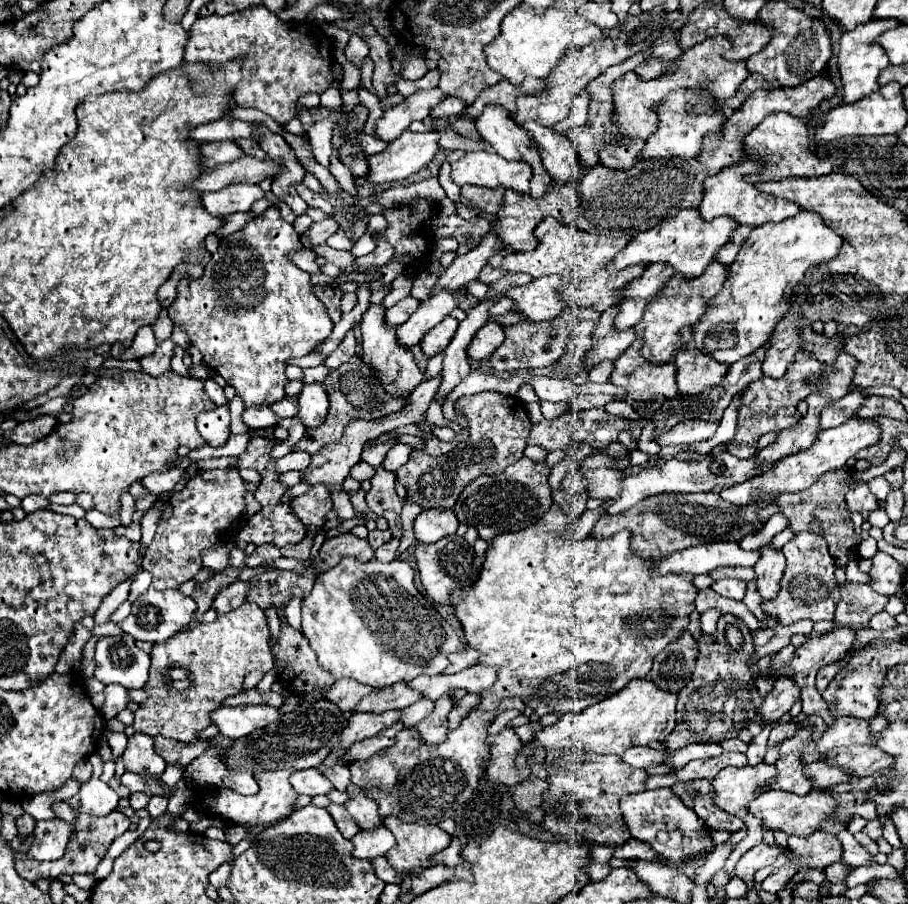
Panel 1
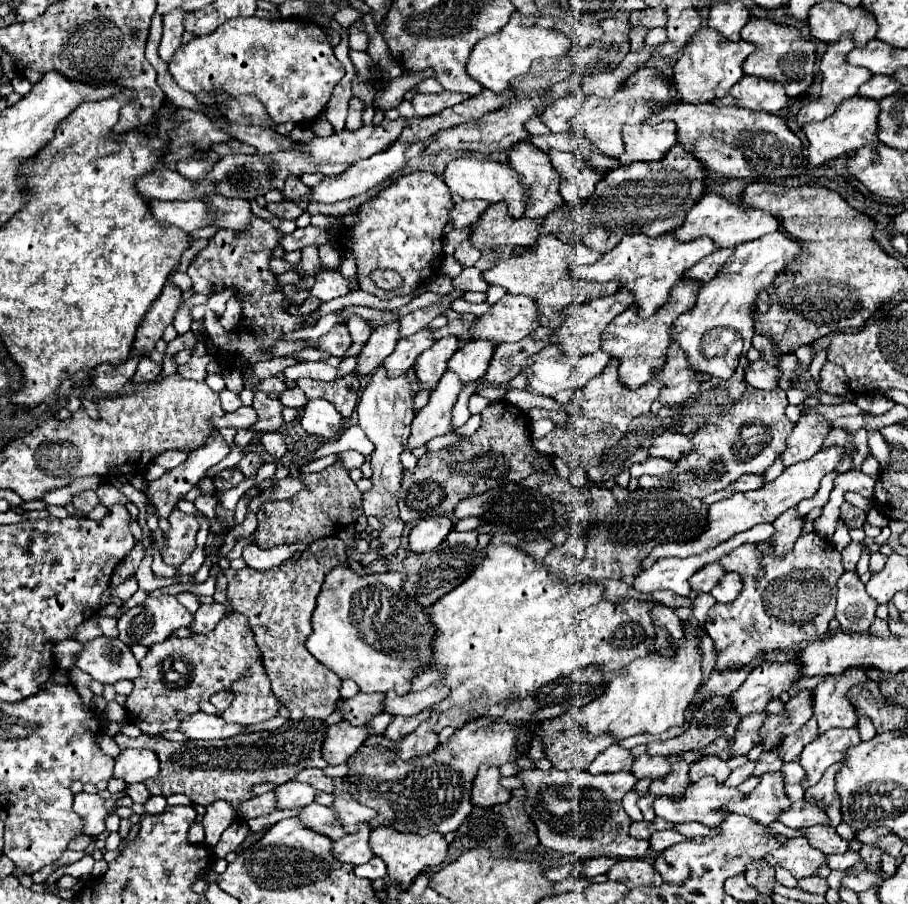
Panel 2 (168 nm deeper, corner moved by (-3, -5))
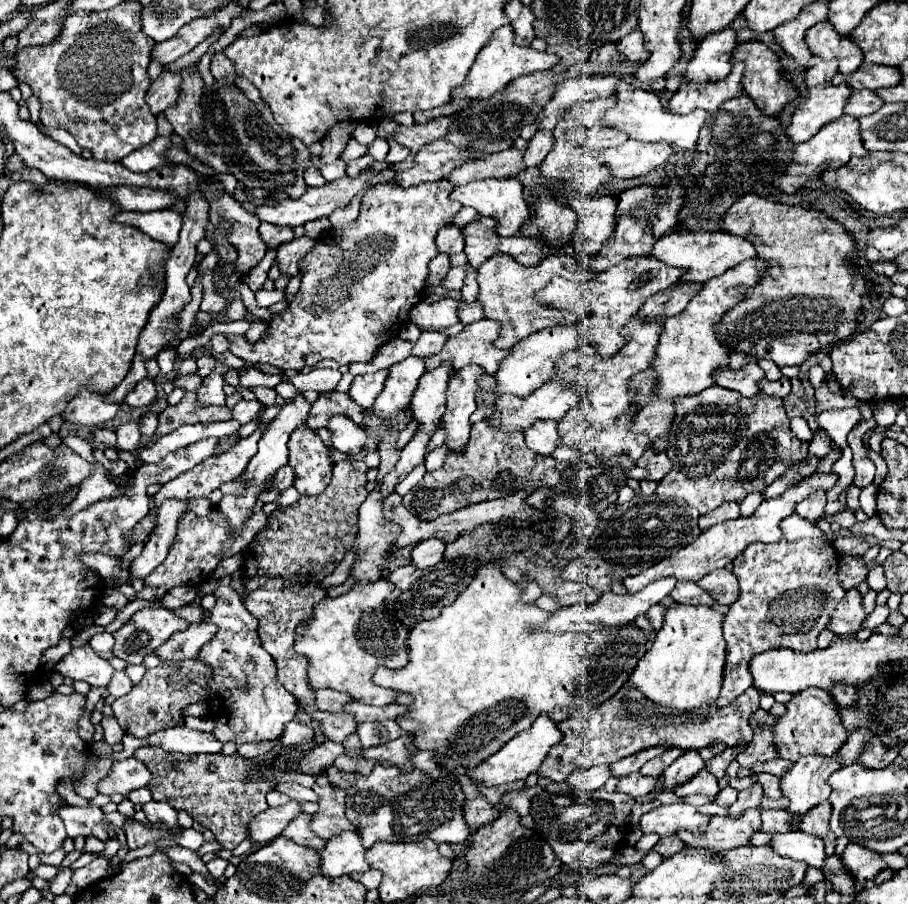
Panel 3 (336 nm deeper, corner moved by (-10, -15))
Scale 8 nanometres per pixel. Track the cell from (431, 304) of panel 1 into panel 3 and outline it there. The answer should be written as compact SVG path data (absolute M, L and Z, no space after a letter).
M409 356L401 364L391 366L389 380L385 382L383 392L377 396L373 410L385 420L395 418L399 410L409 406L417 382L423 374L425 374L425 358L419 356Z

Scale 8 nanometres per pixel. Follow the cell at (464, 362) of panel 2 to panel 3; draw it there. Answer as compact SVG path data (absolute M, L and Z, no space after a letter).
M477 364L457 370L447 388L447 410L443 414L443 428L447 432L447 446L451 450L461 450L469 440L471 422L469 416L475 412L475 392L479 390L479 378L485 372Z

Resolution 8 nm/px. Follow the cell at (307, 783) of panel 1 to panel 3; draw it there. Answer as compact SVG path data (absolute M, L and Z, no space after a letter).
M291 800L285 806L277 806L277 808L267 808L265 812L261 812L257 816L257 820L253 820L253 824L249 826L249 836L255 844L269 844L271 840L275 840L277 836L281 836L281 832L289 826L289 822L301 814L301 802Z

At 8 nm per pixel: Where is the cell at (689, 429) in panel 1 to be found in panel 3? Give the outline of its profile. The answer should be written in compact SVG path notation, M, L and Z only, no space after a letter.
M647 448L643 452L643 456L637 460L637 466L645 468L649 472L647 480L661 480L663 476L667 476L671 472L671 460L667 456L667 452L657 452L655 448Z

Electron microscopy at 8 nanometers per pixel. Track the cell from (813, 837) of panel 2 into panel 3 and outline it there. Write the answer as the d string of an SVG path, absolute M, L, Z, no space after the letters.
M801 830L773 836L771 846L781 854L795 860L805 860L809 866L821 868L825 864L825 844L823 838L805 834Z

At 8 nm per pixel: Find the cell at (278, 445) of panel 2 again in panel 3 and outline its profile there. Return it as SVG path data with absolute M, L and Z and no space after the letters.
M285 464L275 476L273 476L273 484L269 484L269 488L277 488L277 490L285 490L285 488L291 488L293 486L293 480L295 480L295 474L293 474L293 468L289 464Z

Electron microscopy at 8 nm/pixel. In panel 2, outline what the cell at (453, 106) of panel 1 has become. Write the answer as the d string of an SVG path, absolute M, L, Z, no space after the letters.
M438 92L438 94L416 94L412 100L412 106L416 110L416 116L432 116L438 114L444 108L456 106L464 100L468 100L468 94L454 94L454 92Z

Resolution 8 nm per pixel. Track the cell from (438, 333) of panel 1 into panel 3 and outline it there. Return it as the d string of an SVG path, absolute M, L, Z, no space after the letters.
M443 362L431 372L421 376L419 386L411 400L413 418L421 424L421 428L433 430L445 412L445 390L451 374L451 364Z

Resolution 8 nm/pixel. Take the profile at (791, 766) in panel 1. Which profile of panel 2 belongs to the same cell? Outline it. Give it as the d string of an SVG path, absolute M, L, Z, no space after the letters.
M782 772L764 774L760 784L738 804L726 804L726 812L744 814L756 822L770 824L776 820L776 814L786 810L792 802L784 794Z

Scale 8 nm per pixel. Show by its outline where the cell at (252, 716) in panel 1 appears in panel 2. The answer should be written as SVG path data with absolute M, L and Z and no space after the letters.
M198 712L192 714L190 718L184 718L178 730L190 740L218 740L218 738L236 736L242 732L242 728L244 726L240 724L226 724L220 716Z

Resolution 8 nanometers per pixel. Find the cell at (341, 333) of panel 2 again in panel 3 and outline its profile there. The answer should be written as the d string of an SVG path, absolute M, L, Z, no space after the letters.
M437 180L437 182L423 182L423 184L417 184L417 186L411 186L411 188L401 188L399 184L395 182L389 182L389 184L377 184L373 188L369 188L369 192L365 192L363 196L363 202L361 202L361 210L359 210L359 216L357 220L351 224L351 226L345 226L341 230L329 230L325 232L319 240L317 240L317 248L313 248L313 252L309 252L309 256L305 256L305 260L301 262L301 270L303 270L303 280L301 280L301 288L299 292L295 294L295 300L289 304L289 308L283 312L283 314L275 314L273 320L271 320L271 326L267 330L267 336L263 336L257 344L249 344L245 340L245 336L233 336L229 334L227 338L231 340L231 352L247 362L263 362L263 364L271 364L283 372L291 370L291 372L299 372L301 368L305 366L315 366L317 362L329 358L329 360L335 360L339 362L341 366L349 366L351 362L367 362L369 358L373 358L373 352L377 352L377 348L385 342L389 342L391 338L395 338L399 334L399 330L403 326L409 324L409 310L419 304L423 300L423 288L425 288L425 278L427 278L427 264L431 258L435 258L439 254L437 250L437 244L435 244L435 236L437 236L437 230L447 226L449 220L459 212L461 204L449 200L449 194L453 192L453 184L449 180Z

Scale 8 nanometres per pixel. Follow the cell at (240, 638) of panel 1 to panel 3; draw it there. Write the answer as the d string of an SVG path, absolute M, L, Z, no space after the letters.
M199 656L181 660L181 662L163 662L157 668L151 668L145 672L143 680L133 686L133 690L113 702L113 712L119 722L119 726L133 734L135 738L145 738L155 732L179 726L183 722L183 710L193 704L201 702L207 696L211 668L199 660Z

